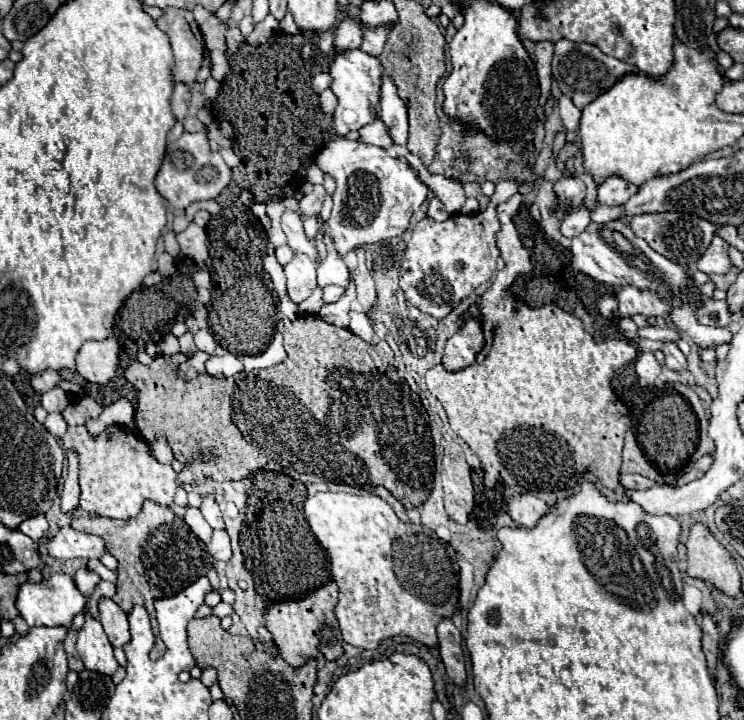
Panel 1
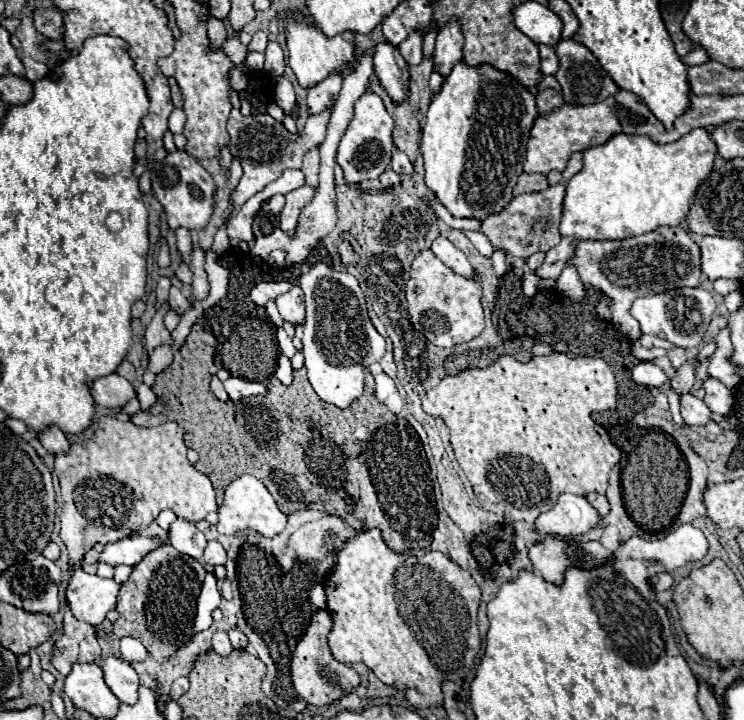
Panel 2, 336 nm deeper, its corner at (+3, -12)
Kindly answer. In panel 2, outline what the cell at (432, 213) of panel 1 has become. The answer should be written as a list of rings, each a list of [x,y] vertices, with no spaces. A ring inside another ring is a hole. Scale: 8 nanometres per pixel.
[[[436,238],[434,240],[434,244],[432,244],[432,248],[430,248],[452,272],[456,272],[456,274],[460,274],[460,276],[464,276],[464,278],[470,278],[472,274],[474,274],[474,268],[470,266],[470,262],[466,260],[466,256],[450,242],[450,240],[446,240],[446,238]]]

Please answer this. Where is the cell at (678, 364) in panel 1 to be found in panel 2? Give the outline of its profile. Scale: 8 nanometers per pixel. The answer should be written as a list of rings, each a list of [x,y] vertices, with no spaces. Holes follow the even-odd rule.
[[[686,394],[680,398],[680,412],[688,426],[706,426],[712,420],[712,412],[704,404],[704,400]]]

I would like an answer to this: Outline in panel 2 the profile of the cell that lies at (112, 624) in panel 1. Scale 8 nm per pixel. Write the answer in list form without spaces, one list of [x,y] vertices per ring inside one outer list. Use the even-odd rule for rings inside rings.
[[[110,656],[106,658],[102,670],[108,688],[122,704],[134,704],[138,700],[138,674],[130,664]]]

